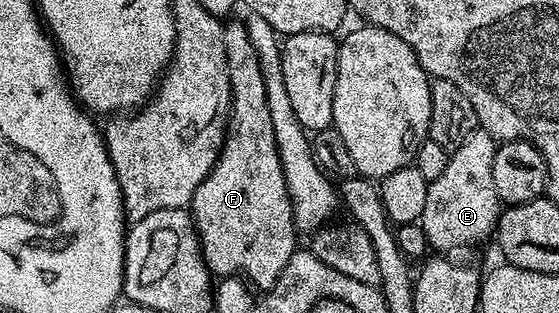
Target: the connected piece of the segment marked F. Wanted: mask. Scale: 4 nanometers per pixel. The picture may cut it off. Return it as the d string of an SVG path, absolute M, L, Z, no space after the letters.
M228 19L223 24L225 66L231 87L231 119L227 125L227 138L223 141L223 149L219 151L213 170L193 194L189 211L195 222L195 233L199 235L199 244L203 247L203 261L206 262L207 269L216 277L242 277L252 289L266 290L274 286L285 270L289 258L297 251L297 229L269 105L266 102L261 63L244 21L235 19Z

